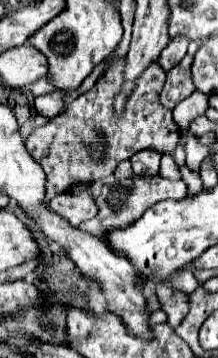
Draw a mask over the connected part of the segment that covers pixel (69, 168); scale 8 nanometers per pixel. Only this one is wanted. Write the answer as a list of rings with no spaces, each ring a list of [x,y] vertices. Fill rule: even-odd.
[[[114,58],[104,74],[96,80],[94,88],[80,94],[76,100],[66,104],[66,110],[48,120],[48,124],[36,128],[26,138],[26,150],[46,172],[46,198],[52,200],[60,190],[70,188],[72,184],[96,182],[110,176],[122,160],[128,160],[134,152],[150,148],[160,154],[174,154],[174,148],[180,138],[180,128],[172,118],[172,110],[162,106],[160,92],[166,80],[164,68],[154,60],[136,80],[134,90],[126,98],[126,106],[120,114],[114,110],[114,100],[122,90],[126,58]],[[90,150],[102,154],[100,160],[94,160]]]

